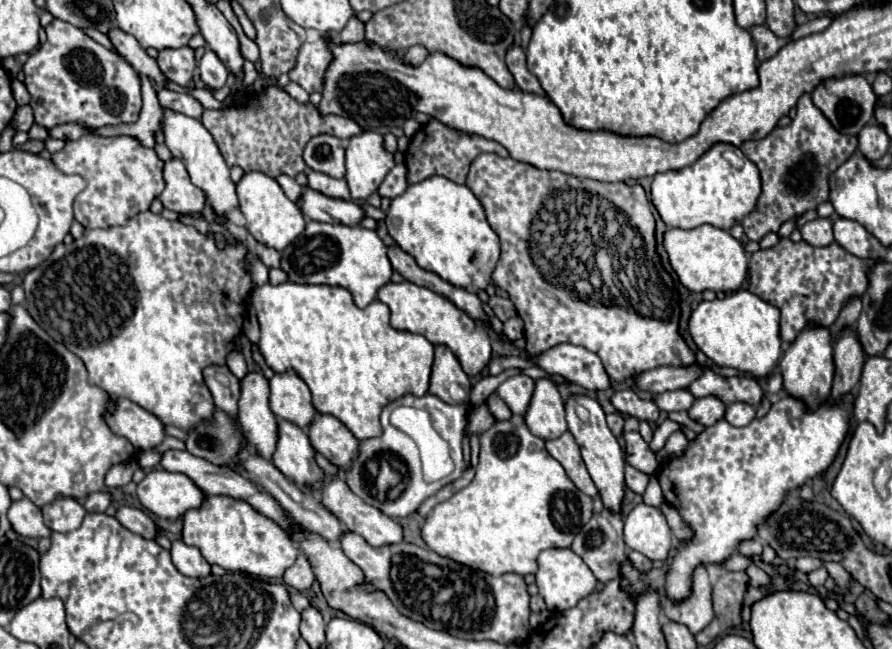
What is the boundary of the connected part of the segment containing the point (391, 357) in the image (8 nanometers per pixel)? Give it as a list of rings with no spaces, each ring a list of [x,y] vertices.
[[[284,282],[280,286],[264,284],[260,288],[254,288],[248,296],[248,308],[254,308],[260,322],[258,350],[264,356],[266,364],[274,372],[292,368],[292,372],[296,372],[296,376],[308,384],[314,408],[318,412],[336,416],[358,440],[382,434],[378,418],[388,402],[404,394],[424,396],[428,392],[434,346],[420,334],[400,332],[392,328],[390,310],[380,300],[374,300],[362,310],[354,304],[346,288]]]

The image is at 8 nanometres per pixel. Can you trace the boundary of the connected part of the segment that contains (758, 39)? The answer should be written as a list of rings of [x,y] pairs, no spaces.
[[[752,26],[748,32],[750,32],[752,38],[754,38],[754,44],[756,44],[758,60],[760,60],[760,62],[772,58],[772,56],[786,44],[786,40],[774,36],[768,26]]]

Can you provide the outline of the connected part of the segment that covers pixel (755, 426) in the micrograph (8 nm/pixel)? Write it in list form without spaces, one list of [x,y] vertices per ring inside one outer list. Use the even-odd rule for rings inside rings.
[[[784,396],[780,402],[772,404],[770,412],[762,420],[754,418],[744,428],[736,428],[726,420],[716,422],[714,426],[698,434],[698,438],[690,442],[690,448],[680,458],[674,458],[666,466],[662,466],[658,480],[664,498],[680,512],[680,516],[692,526],[696,534],[692,542],[678,544],[678,556],[670,564],[664,592],[672,600],[682,600],[690,594],[692,570],[698,564],[720,564],[722,560],[726,560],[730,554],[736,552],[740,540],[752,538],[756,534],[756,524],[782,504],[790,488],[802,486],[808,478],[822,474],[832,464],[848,432],[846,406],[850,400],[852,396],[844,396],[838,404],[826,402],[820,406],[820,410],[808,412],[800,400]]]

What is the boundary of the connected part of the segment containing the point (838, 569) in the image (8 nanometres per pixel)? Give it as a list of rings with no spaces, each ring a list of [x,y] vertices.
[[[828,562],[826,568],[828,568],[828,574],[830,574],[830,578],[836,582],[838,588],[850,588],[852,576],[850,576],[838,562]]]

